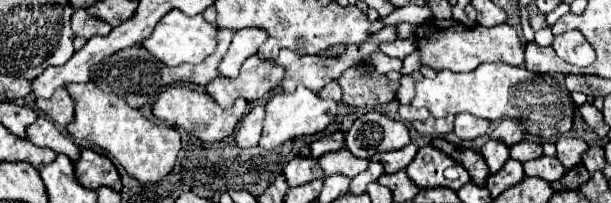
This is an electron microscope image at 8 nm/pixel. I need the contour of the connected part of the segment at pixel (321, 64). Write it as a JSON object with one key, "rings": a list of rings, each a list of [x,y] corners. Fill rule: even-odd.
{"rings":[[[386,26],[386,28],[382,28],[380,32],[376,32],[376,34],[372,34],[366,42],[362,42],[362,44],[348,44],[346,46],[346,50],[344,50],[344,54],[340,54],[340,56],[298,56],[296,52],[292,52],[292,50],[282,50],[280,52],[280,56],[276,58],[278,60],[278,64],[282,64],[284,68],[286,68],[286,78],[284,78],[284,84],[282,84],[282,88],[284,88],[284,92],[294,92],[300,84],[302,86],[306,86],[308,90],[312,90],[312,92],[320,92],[328,82],[332,82],[332,80],[336,80],[338,76],[342,76],[344,74],[344,70],[348,70],[350,66],[354,66],[354,64],[358,64],[358,62],[362,62],[362,60],[368,60],[370,58],[370,54],[374,52],[374,50],[378,50],[378,46],[380,46],[380,42],[388,42],[388,40],[396,40],[398,36],[396,36],[396,30],[392,28],[392,26]]]}

